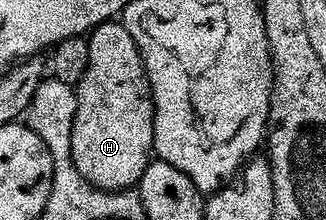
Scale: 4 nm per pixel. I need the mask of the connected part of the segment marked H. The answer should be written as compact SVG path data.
M123 21L103 22L97 30L92 31L87 41L90 52L89 68L82 76L80 84L75 87L78 112L74 116L72 129L72 159L78 172L82 172L82 176L86 176L86 180L94 184L97 190L130 190L139 187L154 154L156 106L152 102L148 73L138 44L134 44L134 36L130 36Z

